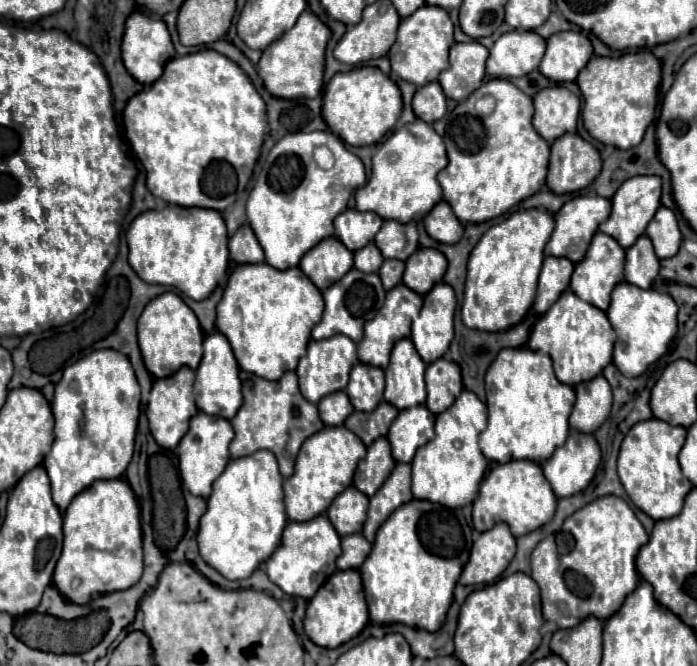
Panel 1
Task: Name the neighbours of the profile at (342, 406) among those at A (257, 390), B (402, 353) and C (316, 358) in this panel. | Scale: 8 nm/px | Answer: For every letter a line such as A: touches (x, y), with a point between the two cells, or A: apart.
A: touches (319, 416)
B: apart
C: touches (329, 394)

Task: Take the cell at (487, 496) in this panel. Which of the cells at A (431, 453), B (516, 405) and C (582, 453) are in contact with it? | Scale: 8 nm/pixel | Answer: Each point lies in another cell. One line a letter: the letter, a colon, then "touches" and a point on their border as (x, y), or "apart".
A: touches (480, 483)
B: touches (518, 459)
C: touches (548, 482)

